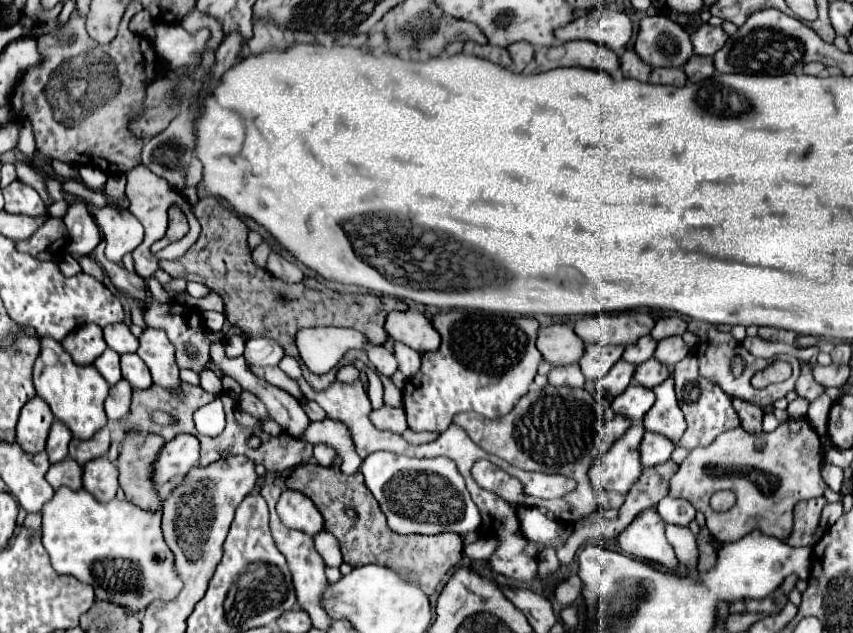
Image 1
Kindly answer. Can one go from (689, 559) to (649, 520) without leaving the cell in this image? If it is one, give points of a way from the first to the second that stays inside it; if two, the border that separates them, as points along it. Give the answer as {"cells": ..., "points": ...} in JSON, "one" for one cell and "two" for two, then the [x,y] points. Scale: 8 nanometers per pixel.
{"cells":"two","points":[[667,523],[665,527],[665,535],[667,541],[672,545],[672,548],[676,553],[676,558],[678,558],[679,560],[680,568]]}

